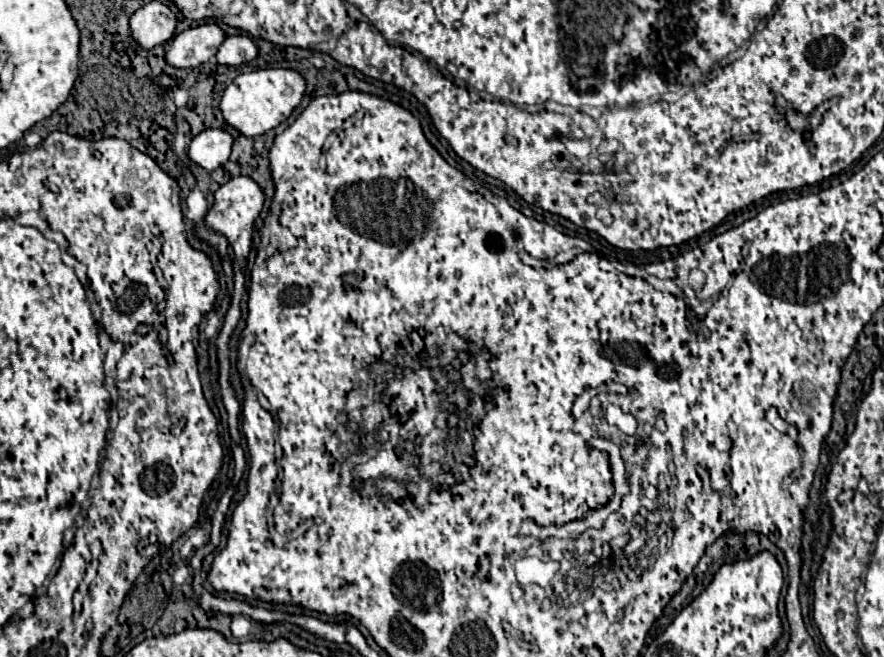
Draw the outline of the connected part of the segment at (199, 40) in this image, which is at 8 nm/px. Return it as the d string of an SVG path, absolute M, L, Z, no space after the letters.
M201 24L177 34L171 40L165 58L171 66L195 68L215 56L223 40L225 32L219 24Z

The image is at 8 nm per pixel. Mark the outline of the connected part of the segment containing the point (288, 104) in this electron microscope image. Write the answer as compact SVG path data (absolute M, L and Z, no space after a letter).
M255 70L251 74L239 74L225 90L221 100L221 112L225 122L237 128L243 136L259 136L285 122L291 112L301 104L305 94L305 78L295 70Z

